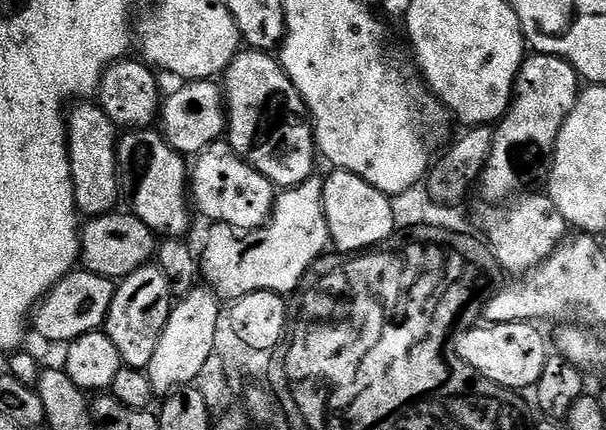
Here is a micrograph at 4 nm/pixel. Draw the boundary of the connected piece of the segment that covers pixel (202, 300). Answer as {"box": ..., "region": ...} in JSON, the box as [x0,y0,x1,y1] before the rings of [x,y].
{"box":[145,286,221,398],"region":[[[196,286],[187,295],[178,297],[174,301],[169,322],[165,322],[165,330],[161,330],[161,342],[157,342],[157,351],[153,353],[153,358],[145,369],[156,397],[165,398],[170,392],[178,392],[181,388],[194,385],[197,374],[201,374],[201,369],[205,367],[205,362],[209,362],[209,358],[216,355],[215,339],[219,336],[219,304],[221,305],[220,297],[207,286]]]}

